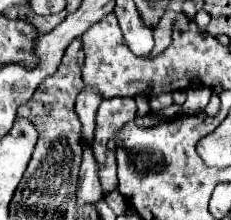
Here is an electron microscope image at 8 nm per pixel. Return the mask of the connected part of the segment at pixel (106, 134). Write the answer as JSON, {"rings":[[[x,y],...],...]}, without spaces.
{"rings":[[[110,98],[102,100],[96,112],[96,136],[92,152],[98,164],[98,176],[104,196],[108,196],[116,186],[116,158],[114,158],[114,138],[116,132],[130,120],[136,120],[138,108],[132,98]]]}

